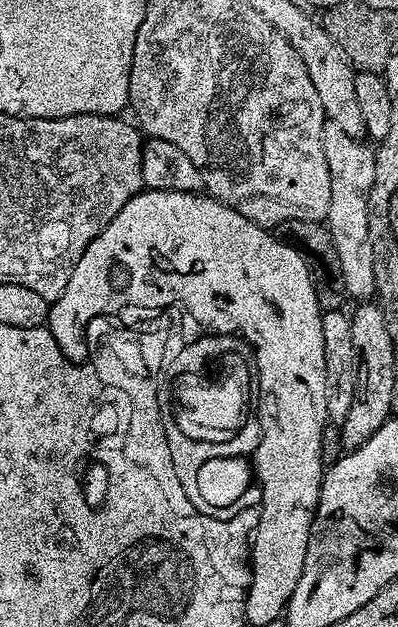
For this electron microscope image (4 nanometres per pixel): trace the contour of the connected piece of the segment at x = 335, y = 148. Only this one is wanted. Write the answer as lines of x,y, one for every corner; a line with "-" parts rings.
327,122
324,129
324,161
328,161
328,173
332,181
332,201
328,205
324,222
332,233
332,245
336,245
336,253
340,256
340,273
344,273
346,294
351,300
358,299
354,301
373,300
376,285
376,277
372,277
372,244
368,238
368,193
376,177
376,165
374,151
366,148
364,144
362,139
348,137
348,133

